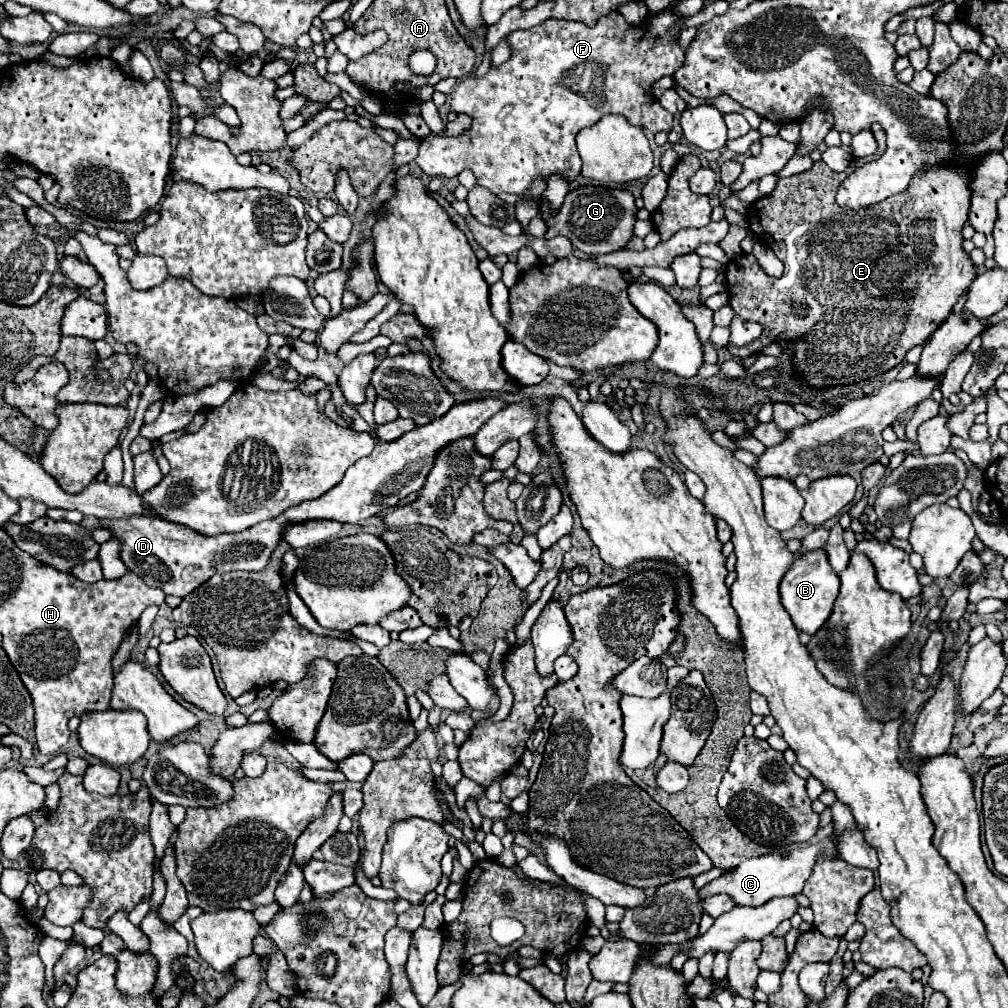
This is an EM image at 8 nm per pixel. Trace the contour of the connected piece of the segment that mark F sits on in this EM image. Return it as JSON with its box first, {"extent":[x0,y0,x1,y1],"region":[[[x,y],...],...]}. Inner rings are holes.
{"extent":[415,6,685,196],"region":[[[669,6],[663,14],[643,20],[637,28],[629,26],[625,18],[613,18],[611,14],[601,18],[593,28],[573,20],[545,20],[529,30],[511,32],[507,36],[513,50],[511,58],[497,70],[491,68],[483,78],[465,78],[451,94],[451,108],[469,114],[473,118],[473,126],[458,136],[423,138],[415,162],[425,174],[445,178],[453,178],[463,168],[471,168],[477,176],[477,184],[491,192],[521,196],[537,174],[549,176],[559,172],[573,180],[581,172],[575,136],[581,128],[593,126],[605,114],[623,114],[631,124],[653,134],[671,130],[673,116],[661,108],[657,98],[651,94],[651,84],[661,76],[673,74],[685,60],[685,52],[679,48],[677,38],[673,40],[667,34],[679,18],[681,16],[677,16]]]}

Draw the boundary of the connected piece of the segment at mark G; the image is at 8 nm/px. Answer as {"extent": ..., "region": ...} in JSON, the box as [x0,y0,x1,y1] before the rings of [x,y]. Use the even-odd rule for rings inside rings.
{"extent":[539,186,637,254],"region":[[[581,186],[567,192],[559,210],[551,210],[551,206],[543,200],[539,204],[541,216],[545,220],[547,232],[545,238],[567,236],[571,244],[585,254],[607,254],[615,250],[623,250],[625,244],[633,236],[633,222],[637,220],[635,198],[629,190],[607,188],[607,186]]]}

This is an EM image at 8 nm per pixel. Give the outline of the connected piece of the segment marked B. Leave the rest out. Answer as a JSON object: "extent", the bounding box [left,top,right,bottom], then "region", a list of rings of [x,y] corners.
{"extent":[779,550,839,634],"region":[[[811,550],[805,554],[797,554],[797,558],[793,560],[791,568],[787,570],[787,574],[779,584],[779,592],[781,604],[789,612],[797,630],[815,634],[833,610],[833,602],[839,594],[839,576],[833,572],[827,554],[823,550]]]}

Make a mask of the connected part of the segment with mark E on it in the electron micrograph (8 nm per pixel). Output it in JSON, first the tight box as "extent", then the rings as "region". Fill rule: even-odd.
{"extent":[725,124,977,388],"region":[[[873,124],[871,126],[873,130],[873,136],[879,144],[877,152],[873,156],[864,158],[853,158],[849,168],[845,172],[833,172],[823,160],[819,162],[813,162],[813,168],[803,172],[803,174],[797,174],[797,176],[789,176],[789,178],[781,178],[777,182],[777,188],[773,190],[773,194],[769,196],[763,196],[759,198],[757,202],[753,202],[749,206],[749,212],[747,212],[747,220],[749,220],[749,228],[753,230],[753,234],[757,236],[759,242],[771,246],[771,250],[775,252],[775,256],[783,262],[785,266],[785,272],[781,278],[773,278],[773,276],[767,276],[759,264],[753,264],[757,260],[741,260],[743,264],[737,264],[737,260],[729,262],[727,264],[727,270],[725,270],[725,278],[727,278],[727,290],[731,294],[731,308],[735,310],[735,314],[745,320],[745,322],[757,322],[763,326],[763,334],[751,342],[749,346],[741,346],[741,348],[729,348],[729,352],[733,356],[739,356],[739,358],[747,358],[747,356],[753,356],[755,352],[759,352],[761,348],[765,348],[767,344],[771,342],[779,342],[779,340],[797,340],[795,342],[795,370],[801,372],[807,380],[809,386],[813,388],[827,388],[827,386],[837,386],[837,384],[853,384],[853,382],[861,382],[861,380],[869,380],[873,376],[879,376],[887,370],[891,370],[893,366],[897,366],[907,350],[911,350],[913,346],[917,344],[923,344],[927,342],[927,338],[931,336],[931,332],[935,332],[935,328],[939,328],[939,324],[951,314],[953,306],[957,304],[957,300],[963,296],[963,292],[967,292],[967,288],[971,286],[971,282],[977,278],[977,266],[973,264],[973,260],[969,258],[969,254],[963,250],[963,236],[961,236],[961,228],[965,226],[967,222],[967,214],[969,214],[969,196],[971,196],[971,190],[969,190],[969,178],[967,178],[967,172],[963,168],[957,168],[957,166],[941,166],[941,168],[927,168],[927,170],[921,170],[913,180],[911,180],[911,186],[907,188],[907,192],[903,194],[897,194],[893,198],[887,198],[871,208],[865,208],[865,210],[843,210],[837,206],[835,202],[835,192],[839,188],[839,184],[857,168],[857,166],[863,166],[865,162],[876,160],[885,152],[885,132],[879,124]]]}

